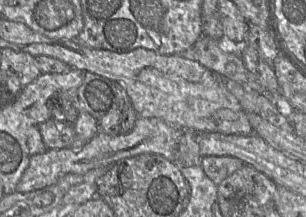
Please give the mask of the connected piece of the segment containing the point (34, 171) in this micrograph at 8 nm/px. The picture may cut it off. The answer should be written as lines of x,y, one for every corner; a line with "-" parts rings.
138,117
136,122
135,122
135,125
134,125
133,129
130,132
128,132
127,134
118,134
118,135
112,136
112,135
105,134
103,132
98,132
80,150
72,150
70,148
46,150
43,153
35,154
35,155
30,157
29,164
28,164
27,168
25,169
25,171
23,172
19,182
16,185
16,192
25,193
25,192
31,192
31,191
34,191
34,190
38,190
38,189
41,189
41,188
44,188
44,187
47,187
47,186
50,186
50,185
54,184
59,178
61,178
62,176
64,176
66,174
85,174
86,172
88,172
92,169
108,168
109,166
111,166
112,164
114,164
114,163
116,163
120,160
123,160
123,159
126,159
126,158
131,158
131,157
141,155
141,154
158,154
158,155
161,155
161,156
165,157
166,159
168,159
170,161
173,161
173,157
175,155
175,150
177,150
177,143
179,143
179,139
181,138
181,136
183,136
185,134
186,131
195,131
195,130
181,129
181,128
172,126
172,125
164,122
161,119
154,118
154,117
151,117
151,118

